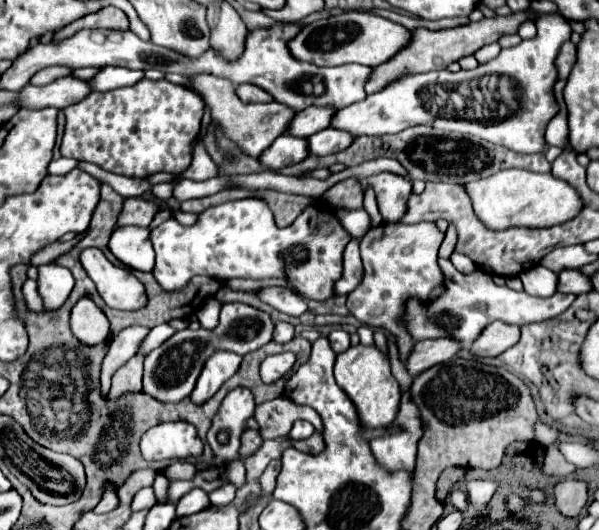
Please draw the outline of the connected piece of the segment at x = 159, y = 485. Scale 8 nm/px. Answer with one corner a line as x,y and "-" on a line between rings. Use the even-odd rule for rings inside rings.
157,472
157,476
155,476
155,482
153,482
153,490
155,490
155,496
157,496
157,500
159,502
165,502
165,494
167,494
167,484
169,484
169,480
161,474
161,472

